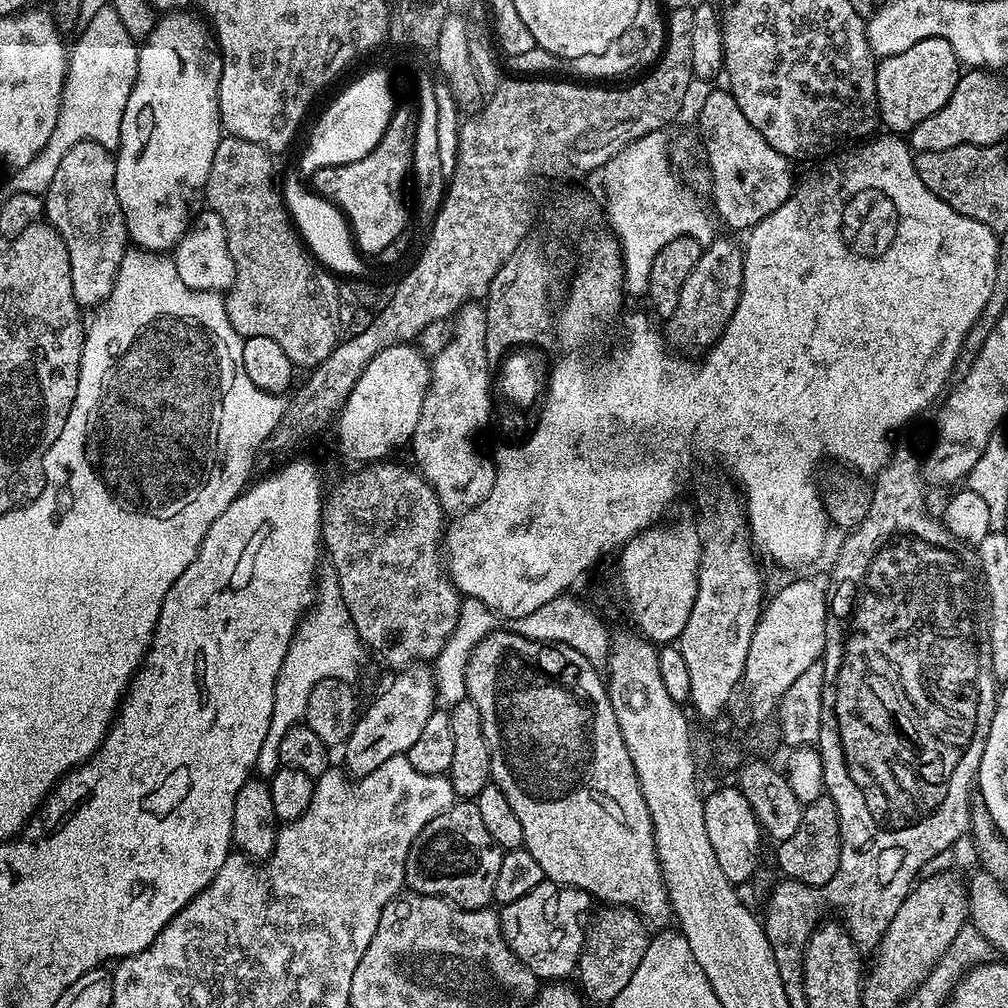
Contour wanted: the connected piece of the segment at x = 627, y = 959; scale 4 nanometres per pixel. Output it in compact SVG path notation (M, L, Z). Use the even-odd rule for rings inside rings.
M604 906L601 909L597 916L595 913L591 917L586 928L584 949L578 965L578 988L589 1005L610 1006L618 994L626 990L630 978L634 978L634 970L638 970L638 962L642 962L648 949L650 928L631 906Z

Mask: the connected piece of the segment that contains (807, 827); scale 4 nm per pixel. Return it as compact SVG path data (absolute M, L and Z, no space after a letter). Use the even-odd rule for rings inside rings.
M826 794L814 798L804 805L802 822L798 822L798 830L790 834L790 838L779 841L775 845L776 864L785 873L787 879L796 881L806 888L824 888L838 874L838 862L842 854L842 838L840 823L835 802Z

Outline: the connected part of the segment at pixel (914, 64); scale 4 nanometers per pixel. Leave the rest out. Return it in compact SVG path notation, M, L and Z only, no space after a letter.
M926 38L922 42L914 42L914 46L910 46L910 50L902 50L902 54L883 57L876 66L879 123L896 134L911 133L918 122L946 106L961 75L960 59L954 54L950 42L942 38Z

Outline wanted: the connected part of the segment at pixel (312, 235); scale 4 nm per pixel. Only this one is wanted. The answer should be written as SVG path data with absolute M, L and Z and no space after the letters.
M293 170L285 178L283 175L282 191L289 219L295 225L309 253L335 275L342 274L344 278L351 278L356 274L365 274L365 259L355 245L355 239L344 213L332 201L325 199L320 193L312 191L302 183L304 183L303 177Z

